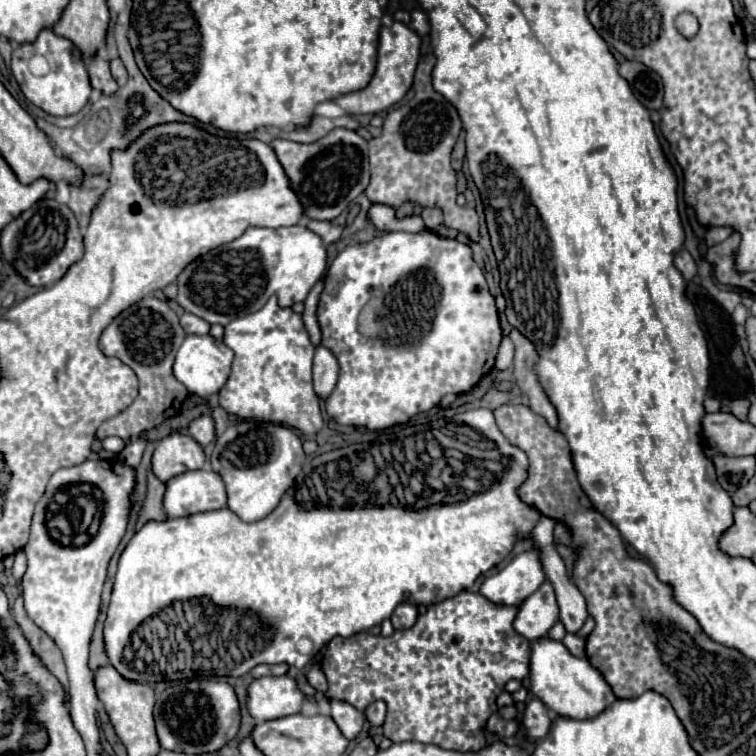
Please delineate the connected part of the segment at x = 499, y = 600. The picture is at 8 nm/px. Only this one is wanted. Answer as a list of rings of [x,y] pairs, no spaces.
[[[529,550],[515,556],[497,574],[485,578],[485,582],[481,584],[481,594],[495,604],[519,606],[543,582],[545,572],[539,550]]]

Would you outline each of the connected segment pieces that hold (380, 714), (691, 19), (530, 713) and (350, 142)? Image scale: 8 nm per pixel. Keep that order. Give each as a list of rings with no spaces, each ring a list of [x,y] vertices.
[[[381,700],[367,706],[365,716],[367,716],[367,720],[371,722],[371,726],[381,726],[381,724],[383,724],[383,720],[385,720],[385,710],[387,710],[387,706],[385,706]]]
[[[683,14],[683,16],[679,16],[679,20],[677,20],[677,28],[679,28],[679,32],[681,32],[683,36],[691,38],[691,36],[697,32],[697,20],[695,20],[695,16],[691,16],[691,14]]]
[[[533,698],[527,704],[525,716],[523,716],[523,726],[525,726],[527,734],[535,740],[541,740],[551,730],[551,724],[553,724],[553,720],[551,720],[549,710],[545,708],[545,704],[539,698]]]
[[[335,128],[325,138],[313,144],[297,144],[289,140],[275,140],[273,150],[283,164],[291,188],[297,192],[307,218],[315,220],[333,220],[337,218],[349,202],[369,186],[369,148],[367,140],[353,130]]]

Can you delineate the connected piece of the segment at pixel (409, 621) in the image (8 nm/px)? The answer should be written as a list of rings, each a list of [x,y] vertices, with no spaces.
[[[399,604],[391,614],[395,630],[407,630],[415,624],[415,620],[417,620],[417,606],[413,604]]]

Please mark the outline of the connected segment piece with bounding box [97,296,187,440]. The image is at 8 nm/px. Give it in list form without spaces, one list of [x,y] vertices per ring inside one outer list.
[[[147,296],[137,304],[129,306],[127,310],[123,310],[103,330],[99,338],[101,352],[105,356],[115,356],[123,364],[133,368],[133,372],[139,378],[139,396],[127,410],[117,414],[115,418],[105,420],[99,426],[97,430],[99,440],[105,440],[107,436],[119,436],[123,440],[131,440],[133,436],[137,438],[141,432],[157,428],[167,418],[179,414],[179,406],[187,398],[187,390],[181,382],[175,380],[171,366],[183,340],[185,340],[185,332],[179,326],[179,316],[167,306],[167,302],[161,302],[153,296]]]

